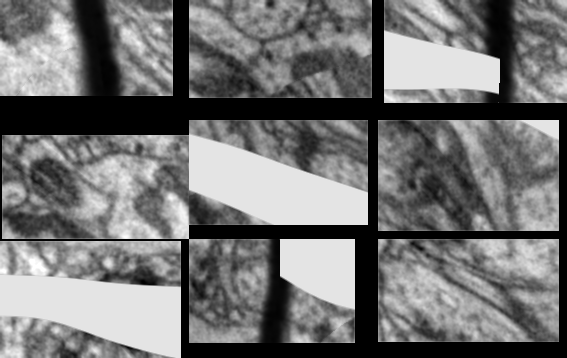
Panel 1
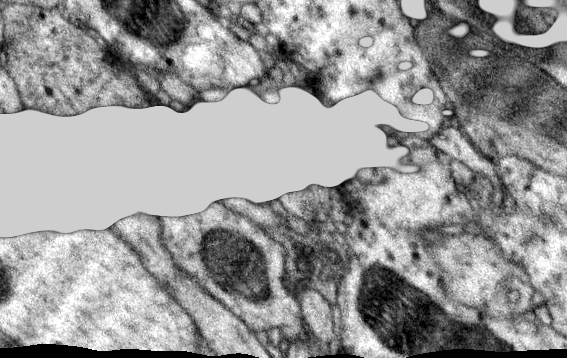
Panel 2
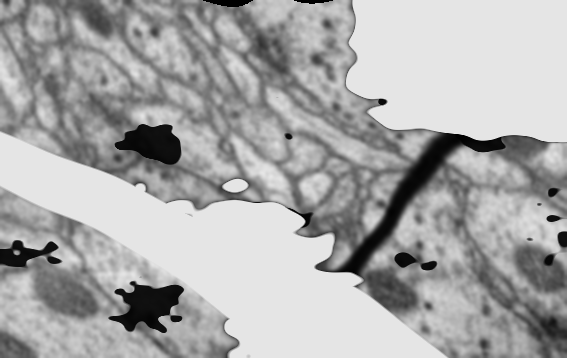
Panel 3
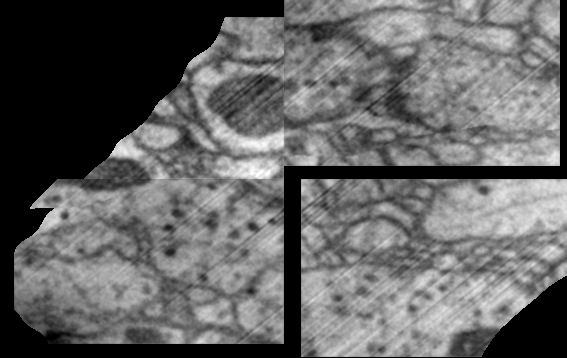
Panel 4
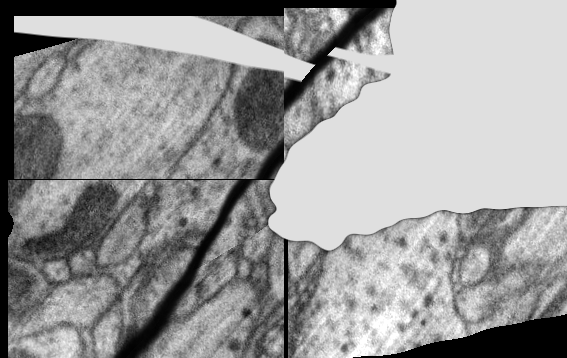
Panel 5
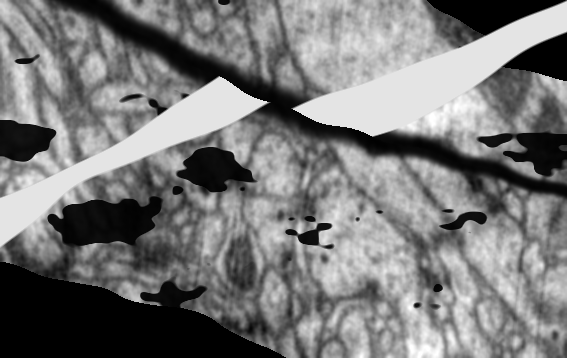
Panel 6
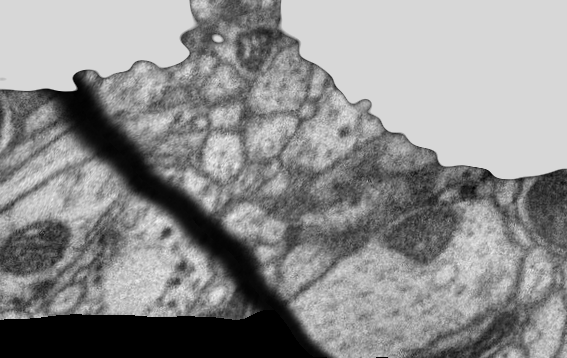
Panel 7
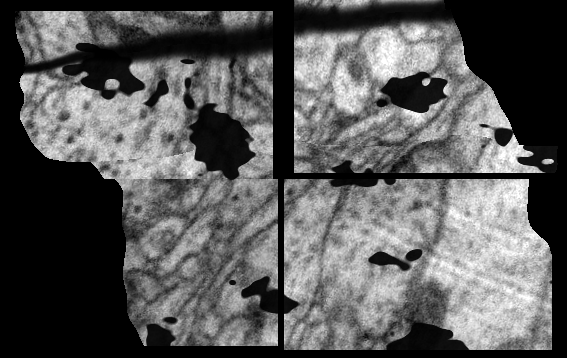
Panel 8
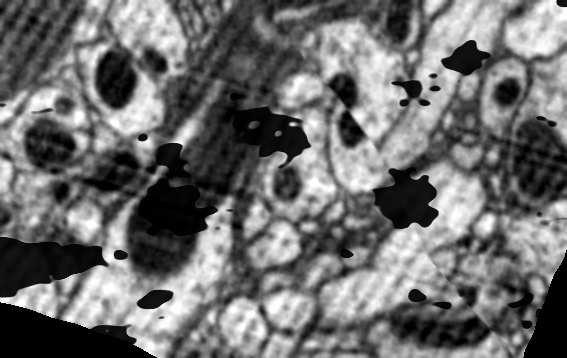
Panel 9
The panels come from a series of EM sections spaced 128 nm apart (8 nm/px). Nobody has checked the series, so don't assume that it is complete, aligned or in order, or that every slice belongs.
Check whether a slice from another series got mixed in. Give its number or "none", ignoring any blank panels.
9

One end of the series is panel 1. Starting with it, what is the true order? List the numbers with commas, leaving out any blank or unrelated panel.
1, 6, 7, 8, 3, 5, 4, 2

